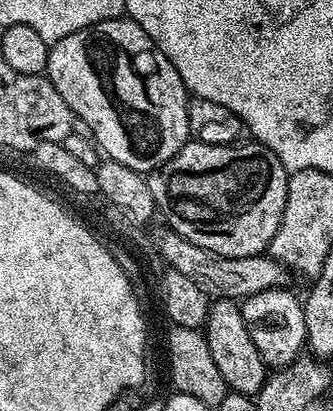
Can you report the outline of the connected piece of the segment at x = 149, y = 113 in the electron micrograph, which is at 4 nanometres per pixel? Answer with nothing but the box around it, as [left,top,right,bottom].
[45,19,190,175]

